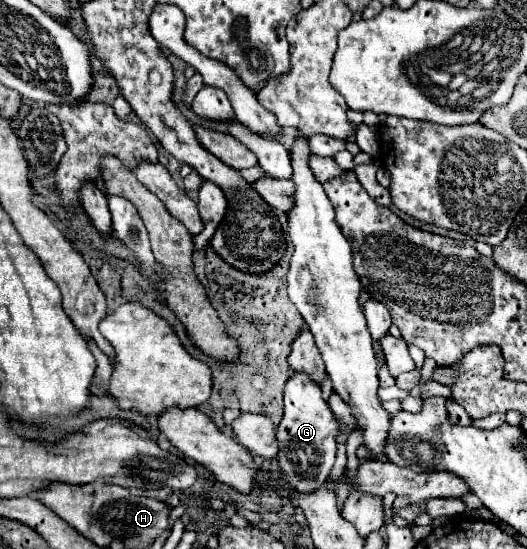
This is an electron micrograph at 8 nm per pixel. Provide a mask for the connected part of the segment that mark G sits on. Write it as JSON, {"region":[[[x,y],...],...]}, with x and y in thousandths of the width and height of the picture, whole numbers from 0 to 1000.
{"region":[[[558,678],[550,685],[539,707],[539,761],[524,783],[531,809],[528,838],[535,860],[543,874],[554,882],[554,889],[569,896],[588,896],[615,882],[634,849],[639,827],[641,774],[622,736],[611,729],[611,714],[603,714],[600,707],[607,703],[592,696],[588,685],[577,685],[577,678]]]}

